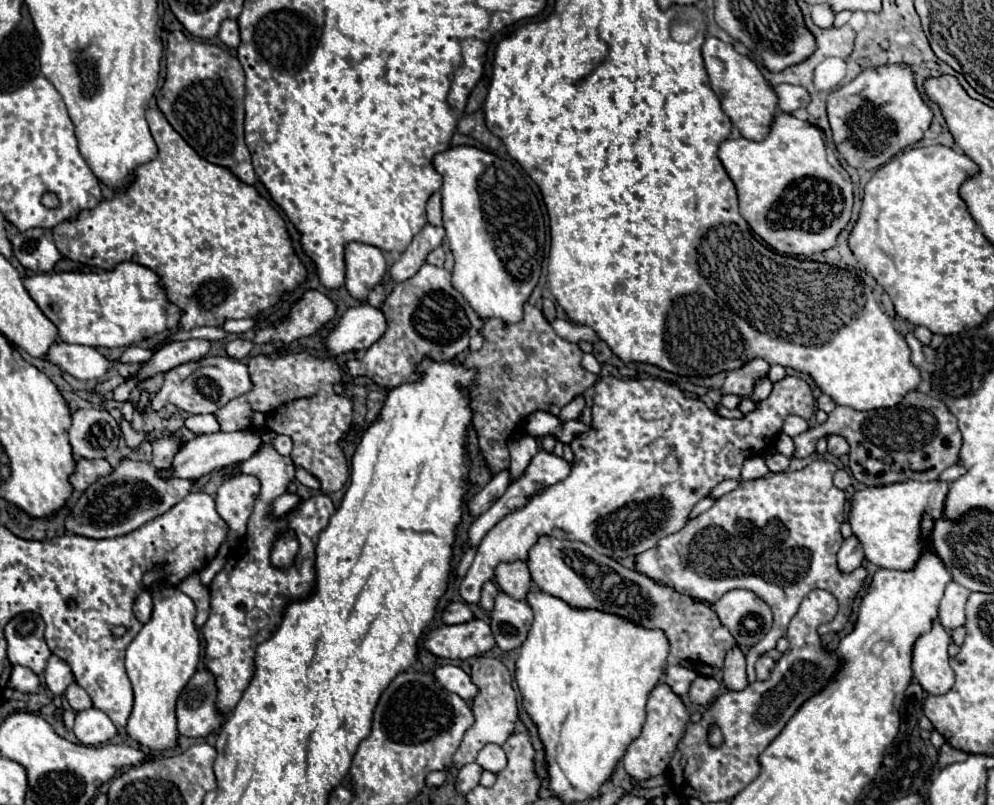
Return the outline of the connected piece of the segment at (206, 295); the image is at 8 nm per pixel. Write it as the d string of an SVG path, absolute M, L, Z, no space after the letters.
M148 108L146 120L160 150L156 160L136 168L136 180L126 192L116 192L112 200L102 200L94 210L82 210L74 220L56 226L52 232L60 254L102 270L112 270L124 260L154 270L162 278L168 298L184 310L182 330L200 326L222 328L230 318L252 318L278 304L284 292L292 292L306 282L308 270L296 256L286 222L278 210L234 172L200 158L186 140L180 140L180 134L158 108Z

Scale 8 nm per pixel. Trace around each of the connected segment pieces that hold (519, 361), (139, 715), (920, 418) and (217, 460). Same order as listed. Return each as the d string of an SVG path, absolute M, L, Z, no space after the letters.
M524 304L524 320L516 326L502 328L502 322L492 318L484 322L480 334L484 338L482 348L470 352L462 366L476 370L466 396L470 398L480 450L496 474L510 464L506 442L524 416L536 410L558 416L566 404L596 384L596 376L580 366L584 352L576 344L564 342L536 306Z
M160 588L152 592L152 600L152 620L142 626L126 648L126 672L134 686L134 708L126 724L126 734L148 752L164 752L178 750L176 700L196 672L200 640L194 626L196 606L184 592L178 588Z
M916 390L906 394L906 402L892 408L856 412L846 406L836 406L830 412L828 422L808 428L794 438L794 458L812 456L816 452L818 438L826 434L840 434L848 440L850 470L864 486L884 486L904 480L936 480L942 470L958 462L958 452L962 446L956 418L948 412L944 402Z
M240 430L240 432L214 432L214 434L202 434L194 436L188 440L182 450L174 456L174 464L170 470L164 470L162 476L178 476L178 478L188 478L188 480L198 480L200 476L220 470L230 464L246 462L256 454L260 448L260 434L256 430Z

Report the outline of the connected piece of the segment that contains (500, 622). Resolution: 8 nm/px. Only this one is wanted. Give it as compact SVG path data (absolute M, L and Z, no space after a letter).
M500 592L496 598L494 612L490 616L492 636L502 652L510 652L522 646L532 626L532 608L528 602L518 602L508 594Z

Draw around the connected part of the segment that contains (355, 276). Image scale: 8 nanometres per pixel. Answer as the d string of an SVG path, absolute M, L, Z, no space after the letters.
M362 242L346 244L346 288L356 300L366 302L370 288L382 280L384 272L386 258L380 248Z

